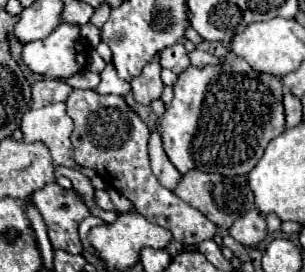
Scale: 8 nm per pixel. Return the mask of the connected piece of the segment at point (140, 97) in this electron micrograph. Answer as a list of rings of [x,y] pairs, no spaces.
[[[156,55],[144,69],[142,69],[142,75],[138,75],[134,81],[132,81],[132,93],[134,93],[134,99],[142,105],[148,105],[150,101],[158,99],[160,93],[162,93],[162,81],[160,81],[160,71],[162,71],[162,65],[160,65],[160,55]]]

